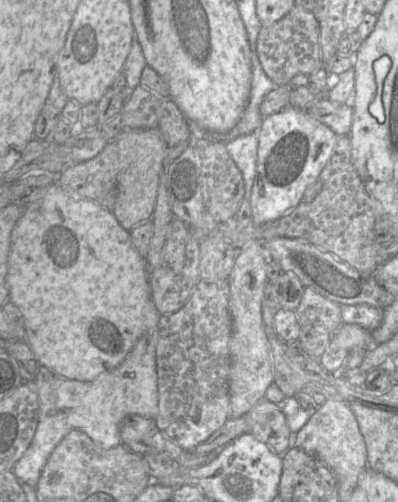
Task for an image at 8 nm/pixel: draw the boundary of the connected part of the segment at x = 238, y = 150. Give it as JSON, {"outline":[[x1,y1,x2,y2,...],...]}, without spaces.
{"outline":[[258,129,225,143,225,148,241,172,244,200,249,201,257,165]]}

